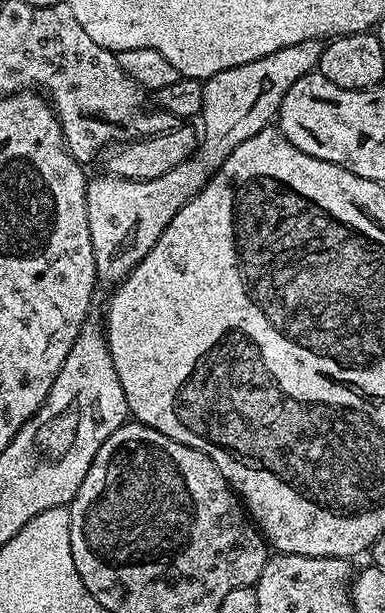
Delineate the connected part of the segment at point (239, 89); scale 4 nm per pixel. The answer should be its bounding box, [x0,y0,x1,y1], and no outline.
[86,39,324,286]

